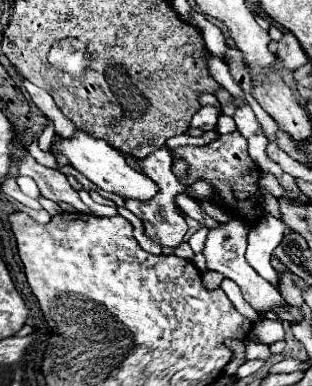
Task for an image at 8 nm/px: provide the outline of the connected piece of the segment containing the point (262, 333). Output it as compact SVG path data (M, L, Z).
M258 320L252 326L252 334L262 342L262 344L270 344L276 340L284 340L284 328L280 320Z

